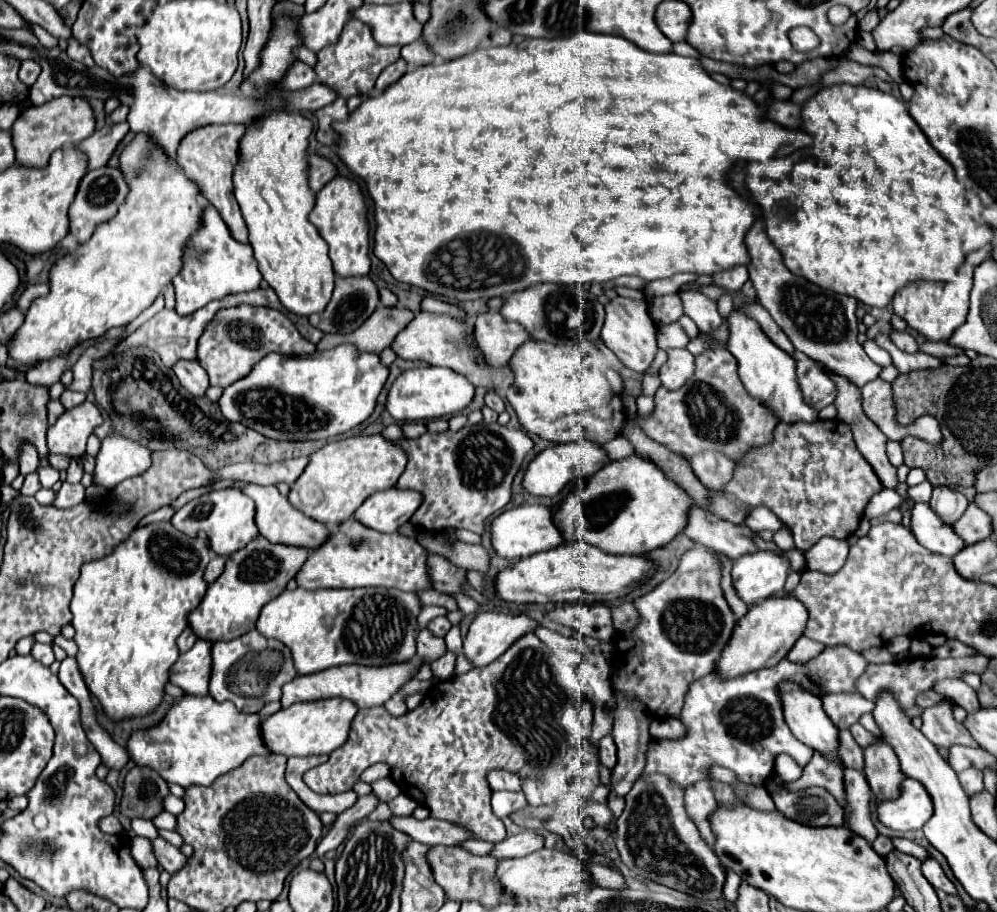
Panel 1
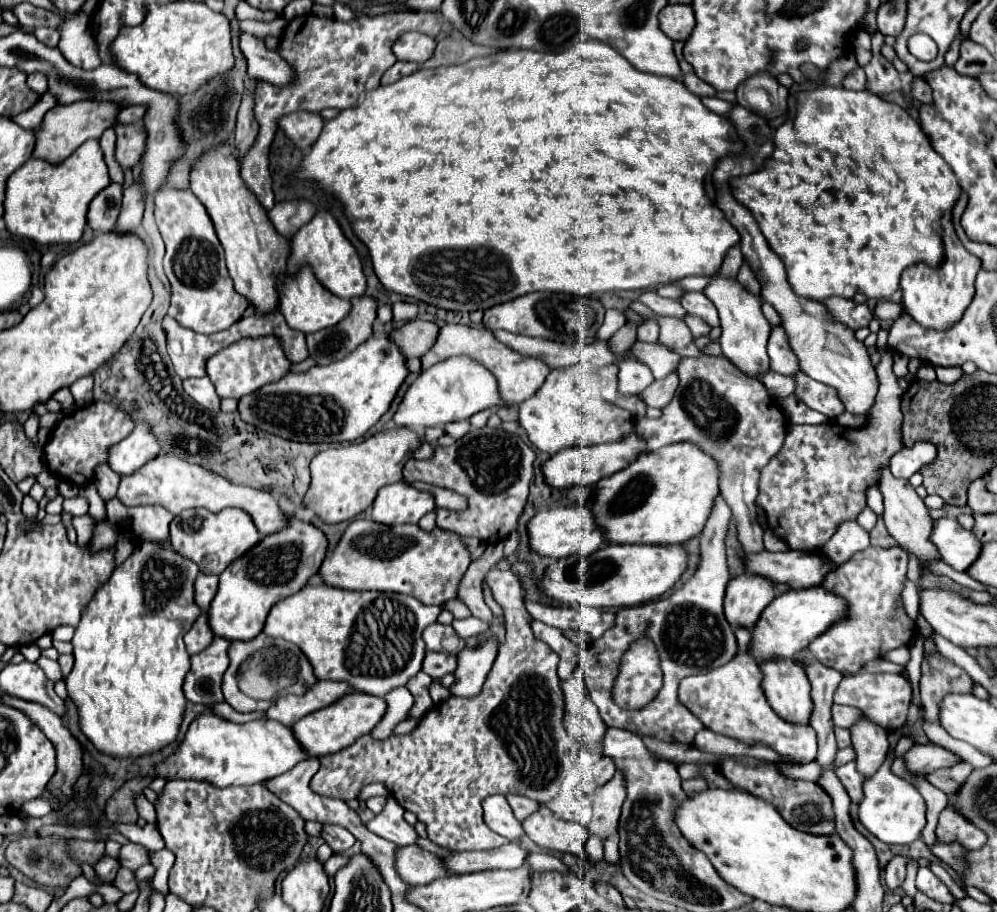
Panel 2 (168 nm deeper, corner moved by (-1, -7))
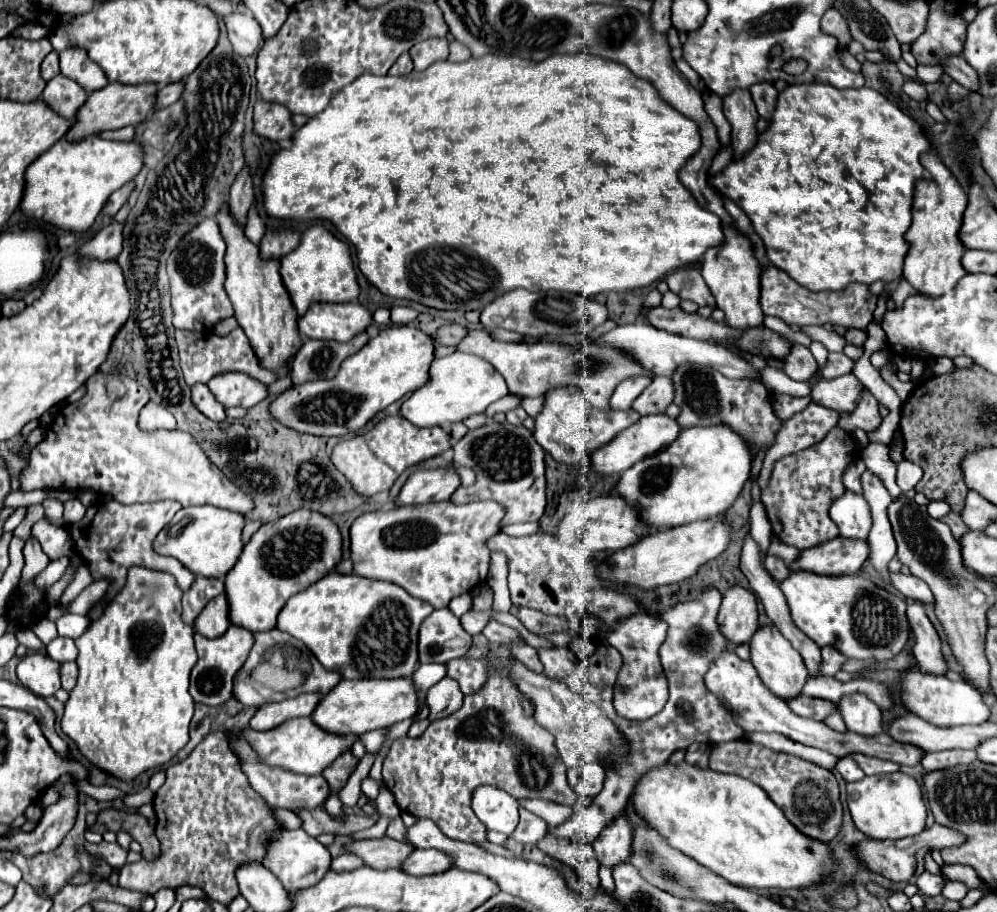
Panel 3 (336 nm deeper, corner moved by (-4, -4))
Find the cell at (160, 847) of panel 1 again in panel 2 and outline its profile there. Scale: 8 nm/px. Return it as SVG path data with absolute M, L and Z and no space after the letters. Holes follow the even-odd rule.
M126 843L120 847L120 855L118 861L122 867L128 867L132 871L136 871L140 865L148 863L148 849L144 849L142 845L134 845L134 843Z

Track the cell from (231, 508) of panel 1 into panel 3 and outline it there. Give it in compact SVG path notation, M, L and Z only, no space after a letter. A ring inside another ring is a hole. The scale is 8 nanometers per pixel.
M191 506L181 508L173 520L159 532L155 540L155 550L165 556L179 558L193 574L223 578L237 562L243 550L243 526L245 518L231 510L215 506Z

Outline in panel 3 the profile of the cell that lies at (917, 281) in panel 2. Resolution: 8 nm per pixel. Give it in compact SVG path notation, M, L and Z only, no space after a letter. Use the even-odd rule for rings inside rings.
M935 148L923 156L923 166L931 172L933 180L917 182L915 202L913 202L913 224L907 230L907 240L911 244L909 254L905 256L903 276L907 282L923 296L939 298L943 292L953 290L957 282L967 274L961 264L963 242L959 240L959 230L963 224L963 212L967 208L967 194L955 180L955 176L939 162Z

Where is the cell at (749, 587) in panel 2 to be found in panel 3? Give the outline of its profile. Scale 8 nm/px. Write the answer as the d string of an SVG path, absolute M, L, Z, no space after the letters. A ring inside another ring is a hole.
M731 586L723 594L717 622L723 636L733 646L749 642L755 630L759 628L759 612L757 612L755 594L745 590L743 586Z

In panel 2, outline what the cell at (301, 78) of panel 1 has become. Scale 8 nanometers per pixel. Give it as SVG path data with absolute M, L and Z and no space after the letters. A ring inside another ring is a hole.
M242 31L240 49L246 57L248 75L252 79L272 81L272 85L286 85L288 81L292 81L290 65L286 65L286 61L282 61L276 51L270 51L260 37Z

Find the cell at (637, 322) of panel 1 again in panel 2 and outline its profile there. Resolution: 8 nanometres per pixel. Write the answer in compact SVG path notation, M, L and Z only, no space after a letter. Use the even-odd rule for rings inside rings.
M624 361L624 365L618 365L618 393L628 397L628 395L638 395L642 389L646 389L654 377L648 373L646 365L636 365L636 361Z

